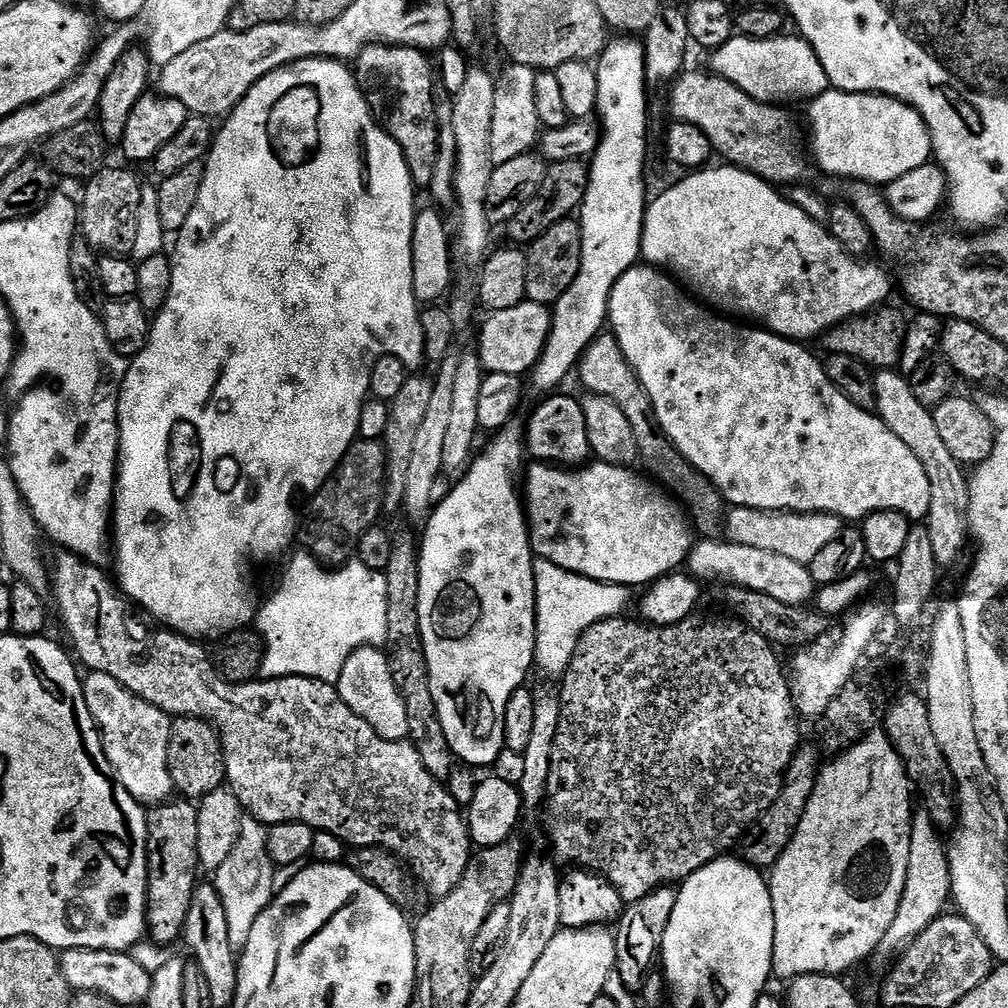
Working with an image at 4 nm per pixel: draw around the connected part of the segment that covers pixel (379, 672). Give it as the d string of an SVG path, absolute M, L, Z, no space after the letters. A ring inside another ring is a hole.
M359 648L346 658L346 666L342 666L340 681L335 684L342 702L358 714L382 738L387 740L408 740L408 719L406 706L402 702L402 694L398 694L398 686L394 686L394 678L390 678L390 666L387 655L380 648Z

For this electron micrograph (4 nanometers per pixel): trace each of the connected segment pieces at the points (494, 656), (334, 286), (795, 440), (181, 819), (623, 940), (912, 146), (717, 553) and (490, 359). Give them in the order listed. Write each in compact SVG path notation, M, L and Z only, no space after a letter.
M512 418L489 440L488 449L471 461L465 476L441 504L433 507L423 525L424 540L422 536L418 544L418 622L430 674L430 694L434 694L434 706L453 757L473 769L495 765L505 751L506 702L510 702L514 690L525 687L524 679L528 671L533 671L536 658L534 553L518 480L516 484L516 471L520 463L521 468L525 463L520 445L524 432Z
M317 58L317 59L315 59L315 60L299 60L299 61L298 61L298 62L294 62L294 63L293 63L293 64L287 64L287 65L286 65L286 66L285 66L285 67L284 67L284 68L279 68L279 69L278 69L278 70L274 70L274 71L273 71L273 72L271 72L271 73L270 73L270 74L266 74L266 75L265 75L265 76L264 76L264 77L263 77L263 78L261 78L261 79L260 79L260 80L259 80L259 82L257 82L257 84L255 84L255 85L254 85L254 86L253 86L253 87L252 87L252 89L251 89L251 90L250 90L250 91L248 91L248 93L247 93L247 94L246 94L246 98L242 98L242 102L241 102L241 103L240 103L240 104L239 104L239 106L237 106L237 107L236 107L236 109L234 109L234 110L233 110L233 111L232 111L232 112L230 112L230 113L228 113L228 115L227 115L227 117L226 117L226 119L225 119L225 120L224 120L224 121L223 121L223 123L221 123L221 124L224 124L224 125L222 125L222 126L221 126L221 128L220 128L220 125L219 125L219 128L218 128L218 131L217 131L217 132L216 132L216 133L215 133L215 136L214 136L214 139L213 139L213 141L212 141L212 148L211 148L211 149L210 149L210 150L209 150L209 152L208 152L208 155L207 155L207 157L206 157L206 163L205 163L205 164L204 164L204 177L203 177L203 178L202 178L202 190L201 190L201 191L200 191L200 193L199 193L199 194L198 194L198 202L197 202L197 204L196 204L196 205L195 205L195 206L194 206L194 211L193 211L193 212L191 212L191 213L190 213L190 218L186 218L186 226L182 226L182 230L181 230L181 231L180 231L180 233L178 233L178 235L177 235L177 236L176 236L176 237L175 237L175 240L176 240L176 253L174 253L174 254L173 254L173 253L171 253L171 256L170 256L170 259L171 259L171 262L172 262L172 281L171 281L171 282L170 282L170 294L169 294L169 295L168 295L168 297L167 297L167 298L166 298L166 302L165 302L165 303L164 303L164 308L163 308L163 309L162 309L162 310L161 310L161 312L157 312L157 313L155 313L155 316L154 316L154 319L153 319L153 320L152 320L152 321L151 321L151 324L150 324L150 327L149 327L149 329L148 329L148 343L147 343L147 344L145 344L145 346L144 346L144 348L143 348L143 350L141 350L141 352L140 352L140 353L139 353L139 354L137 354L137 355L136 355L136 356L133 356L133 357L131 357L131 360L130 360L130 363L129 363L129 365L128 365L128 372L127 372L127 373L126 373L126 375L125 375L125 376L124 376L124 381L123 381L123 382L122 382L122 386L121 386L121 387L120 387L120 401L119 401L119 402L118 402L118 418L119 418L119 419L120 419L120 458L119 458L119 461L118 461L118 475L117 475L117 478L116 478L116 491L115 491L115 493L114 493L114 564L115 564L115 560L116 560L116 576L115 576L115 572L114 572L114 580L115 580L115 583L116 583L116 584L117 584L117 585L118 585L118 588L119 588L119 591L120 591L120 592L121 592L121 593L123 593L123 595L124 595L124 596L125 596L125 597L127 597L127 599L128 599L128 600L129 600L129 601L131 601L131 603L132 603L132 604L133 604L133 605L135 605L135 607L136 607L136 608L137 608L137 609L139 609L139 608L138 608L138 607L140 607L140 608L145 608L145 610L146 610L146 611L148 611L148 612L149 612L149 614L150 614L150 615L152 615L152 616L153 616L153 618L154 618L154 619L156 619L156 620L161 620L161 622L162 622L162 623L164 623L164 624L161 624L161 625L163 625L163 627L164 627L164 628L165 628L165 629L168 629L168 630L171 630L171 631L173 631L173 632L178 632L178 633L180 633L180 635L182 635L182 636L187 636L187 637L189 637L189 638L204 638L204 637L200 637L200 636L216 636L216 637L215 637L215 638L223 638L223 637L225 637L225 636L227 636L227 635L228 635L228 633L229 633L229 632L234 632L234 631L237 631L237 630L244 630L244 629L247 629L247 628L248 628L248 627L249 627L249 625L251 625L251 624L252 624L252 623L253 623L253 621L255 621L255 618L256 618L256 614L257 614L257 611L258 611L258 599L257 599L257 600L256 600L256 592L255 592L255 590L254 590L254 589L252 589L252 584L251 584L251 582L250 582L250 581L248 581L248 579L250 579L250 578L251 578L251 576L252 576L252 560L276 560L276 559L278 559L278 558L279 558L279 556L280 556L280 555L282 555L282 554L283 554L283 552L284 552L284 551L286 551L286 550L287 550L287 548L288 548L288 547L290 547L290 546L291 546L291 544L294 544L294 541L295 541L295 540L296 540L296 539L297 539L297 536L298 536L298 512L297 512L297 509L296 509L296 512L295 512L295 510L294 510L294 509L292 509L292 503L294 503L294 502L295 502L295 500L296 500L296 492L305 492L305 494L311 494L311 493L314 493L314 492L316 492L316 491L317 491L317 490L318 490L318 489L319 489L319 488L320 488L320 487L321 487L321 486L323 486L323 484L325 484L325 482L327 482L327 481L328 481L328 480L329 480L329 479L330 479L330 478L331 478L331 476L332 476L332 474L333 474L333 472L335 472L335 470L336 470L336 468L337 468L337 466L339 466L339 465L340 465L340 463L341 463L341 462L342 462L342 458L343 458L343 457L344 457L344 456L345 456L345 455L346 455L346 453L347 453L347 452L348 452L348 451L349 451L349 450L350 450L350 446L351 446L351 445L352 445L352 444L355 444L355 443L356 443L356 441L357 441L357 439L358 439L358 414L362 414L362 406L363 406L363 405L364 405L364 402L365 402L365 400L367 400L367 399L369 399L369 396L370 396L370 393L369 393L369 390L368 390L368 387L369 387L369 386L370 386L370 370L371 370L371 369L372 369L372 367L373 367L373 366L374 366L374 362L375 362L375 361L376 361L376 360L377 360L377 359L378 359L378 358L382 358L382 357L383 357L383 356L395 356L395 355L397 355L397 354L405 354L405 353L404 353L404 352L417 352L417 354L420 354L420 353L423 353L423 351L424 351L424 335L423 335L423 334L422 334L422 326L421 326L421 325L420 325L420 313L421 313L421 309L420 309L420 308L419 308L419 307L418 307L418 301L417 301L417 298L416 298L416 295L415 295L415 294L414 294L414 266L413 266L413 265L412 265L412 243L413 243L413 242L414 242L414 222L415 222L415 221L416 221L416 213L417 213L417 211L418 211L418 203L417 203L417 204L416 204L416 195L418 195L418 192L417 192L417 189L416 189L416 188L415 188L415 187L414 187L414 185L413 185L413 183L412 183L412 175L411 175L411 174L410 174L410 170L409 170L409 169L408 169L408 167L407 167L407 166L406 166L406 158L405 158L405 157L404 157L404 155L403 155L403 154L402 154L402 150L401 150L401 149L400 149L400 147L399 147L399 146L398 146L398 142L394 142L394 138L390 138L390 137L389 137L389 136L388 136L388 135L386 135L386 133L384 133L384 129L383 129L383 128L381 128L381 127L380 127L380 123L379 123L379 122L377 122L377 120L375 120L375 119L374 119L374 118L373 118L373 117L372 117L372 111L371 111L371 110L369 110L369 109L368 109L368 103L367 103L367 102L366 102L366 98L365 98L365 97L364 97L364 95L363 95L363 94L362 94L362 90L361 90L361 89L360 89L360 87L359 87L359 86L358 86L358 82L357 82L357 81L356 81L356 73L355 73L355 71L353 71L353 69L352 69L352 68L351 68L351 67L349 67L349 65L348 65L348 64L347 64L347 63L344 63L344 62L341 62L341 61L338 61L338 60L325 60L325 59L323 59L323 58Z
M637 266L621 274L612 286L608 298L606 319L610 335L616 339L626 362L642 382L652 403L652 413L661 432L668 437L688 463L693 464L716 487L729 505L756 508L760 512L825 512L839 516L845 522L860 522L871 512L901 512L909 521L920 522L930 510L930 478L914 452L898 434L882 423L880 417L867 408L860 408L846 394L842 394L828 380L823 363L807 352L803 343L785 340L759 326L745 326L732 318L713 314L703 303L697 302L671 275L651 266Z
M172 798L163 804L149 807L146 812L148 818L148 922L146 925L146 936L149 941L152 939L156 944L172 944L175 940L177 943L184 934L184 923L190 910L192 894L198 883L196 872L198 873L200 868L200 859L198 858L198 814L196 809L197 805L187 798Z
M665 886L646 894L646 898L631 901L615 925L616 934L616 970L615 975L622 978L630 991L643 993L644 984L653 975L652 963L657 963L660 955L660 943L664 941L666 926L670 914L674 914L674 902L677 889Z
M829 90L817 96L807 108L806 132L812 135L811 159L815 167L817 164L822 171L832 176L849 176L847 179L852 182L887 186L894 182L894 178L902 178L902 174L910 174L910 170L918 170L918 166L933 159L932 139L924 120L909 104L903 104L893 96L878 96L875 92Z
M704 538L693 543L686 568L697 581L722 580L725 585L736 585L746 590L757 591L786 605L807 605L807 600L809 603L818 591L812 575L808 573L808 565L793 562L782 554L771 553L770 550L734 544L724 538Z
M525 299L524 303L510 310L489 312L483 318L485 320L480 328L480 341L474 345L474 351L480 357L480 367L485 373L497 372L519 377L531 373L544 348L544 342L548 339L548 328L552 325L551 311L543 304Z

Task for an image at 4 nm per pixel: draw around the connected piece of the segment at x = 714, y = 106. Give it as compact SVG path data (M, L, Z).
M708 70L705 72L685 71L676 77L670 91L672 93L668 96L668 108L672 111L671 119L698 126L698 130L702 130L702 134L706 134L706 138L710 138L713 153L717 157L725 156L728 159L725 161L729 165L742 168L745 172L752 172L760 180L766 180L773 186L781 186L780 184L796 186L807 178L810 160L806 155L805 145L804 148L800 145L802 128L801 125L800 128L796 125L796 120L787 112L789 110L787 107L763 104L760 100L750 98L750 94L738 90L738 86L734 86L734 82Z

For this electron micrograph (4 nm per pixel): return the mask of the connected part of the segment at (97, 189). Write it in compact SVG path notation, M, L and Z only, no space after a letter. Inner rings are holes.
M105 166L83 185L84 201L78 204L78 232L92 251L105 256L131 257L142 181L124 168Z

